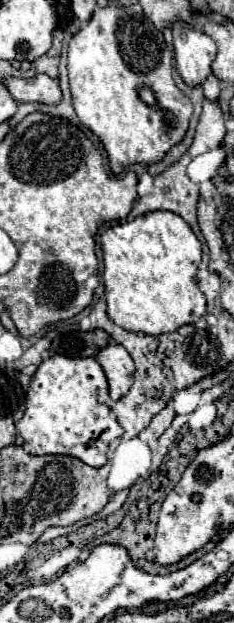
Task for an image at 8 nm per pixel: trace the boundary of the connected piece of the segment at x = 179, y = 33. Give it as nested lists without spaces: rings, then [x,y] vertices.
[[[179,20],[173,26],[173,46],[177,72],[187,86],[201,84],[211,74],[211,62],[217,54],[217,46],[211,36]]]

